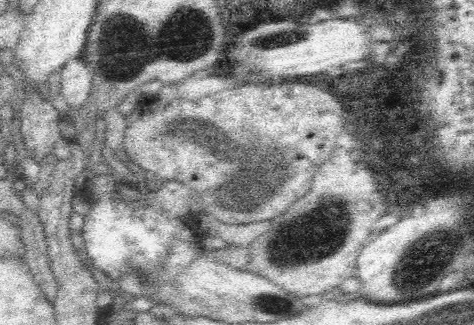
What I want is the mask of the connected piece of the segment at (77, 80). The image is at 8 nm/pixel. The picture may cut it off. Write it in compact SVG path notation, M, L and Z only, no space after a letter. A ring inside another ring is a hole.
M71 59L60 71L60 97L68 103L68 108L77 110L87 101L92 88L92 71L83 59Z

